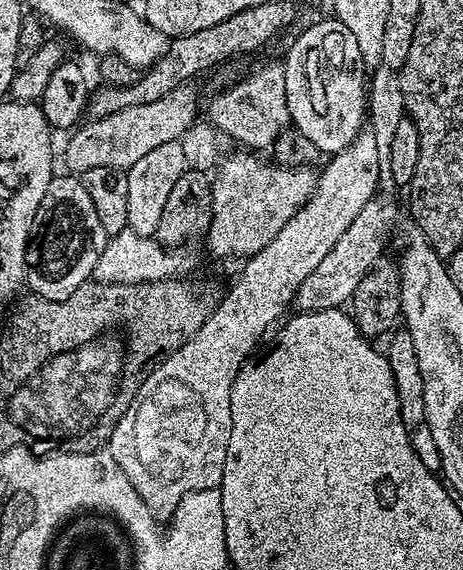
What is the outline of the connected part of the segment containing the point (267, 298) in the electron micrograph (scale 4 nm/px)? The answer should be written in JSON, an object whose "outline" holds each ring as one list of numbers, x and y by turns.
{"outline":[[368,126,361,128,350,146,331,153,327,160,328,165,319,169,311,198,300,207,298,214,294,214,294,218,290,218,290,222,286,222,286,226,282,226,282,230,278,230,278,234,274,234,265,248,243,261,244,269,237,274,232,289,229,287,225,291,220,304,212,311,212,316,206,318,198,334,194,334,186,346,157,364,142,382,126,414,118,418,118,426,114,426,106,445,107,451,112,453,114,462,122,466,122,474,130,478,130,486,138,490,138,498,146,502,157,521,171,521,178,502,182,502,186,494,219,485,226,462,226,446,230,442,230,390,237,372,257,351,256,343,263,338,268,324,276,319,279,321,285,315,284,307,293,303,298,286,302,286,302,282,306,282,306,278,310,278,310,273,318,267,318,262,334,250,334,242,342,238,346,226,354,222,362,206,377,195,376,187,381,187,377,142]]}

